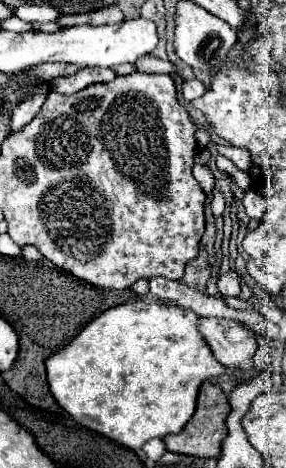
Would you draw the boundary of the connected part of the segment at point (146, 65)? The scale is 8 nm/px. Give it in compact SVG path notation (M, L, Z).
M143 55L141 59L137 59L135 63L135 69L141 71L141 73L167 73L171 75L175 71L173 63L171 61L163 61L163 59L157 59L155 55Z

